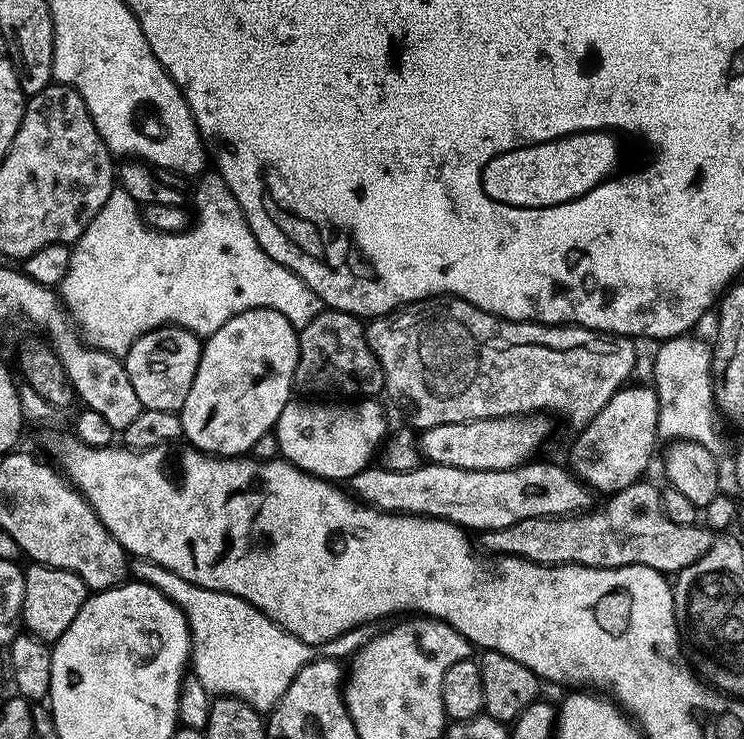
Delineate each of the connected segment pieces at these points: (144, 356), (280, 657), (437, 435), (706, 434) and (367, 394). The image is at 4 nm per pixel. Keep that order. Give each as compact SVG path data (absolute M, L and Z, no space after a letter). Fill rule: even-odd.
M175 326L143 332L132 343L123 362L124 369L130 374L130 383L138 394L141 408L179 413L180 407L186 402L186 394L190 394L190 386L194 386L201 347L201 337Z
M133 559L130 572L139 583L154 586L182 610L192 635L191 671L213 697L236 696L257 712L267 713L286 694L298 670L317 659L313 645L291 636L242 598L194 586L186 578L178 578L174 570L149 560Z
M543 415L503 416L489 420L450 422L423 429L418 443L423 459L430 464L458 466L458 470L510 470L529 463L548 436Z
M696 334L674 336L663 341L656 352L656 361L652 364L652 376L656 397L658 398L658 426L656 435L661 441L689 440L713 450L719 449L720 424L722 417L716 410L716 399L712 389L712 349L709 341L699 340Z
M321 310L320 313L312 319L307 326L299 329L300 353L298 354L298 362L296 363L296 378L294 388L297 393L303 394L308 398L340 398L336 396L356 396L355 398L376 398L385 391L384 387L384 371L378 362L378 358L374 354L374 350L370 350L368 345L368 333L365 325L362 323L361 317L351 316L349 312L337 312L335 310Z

